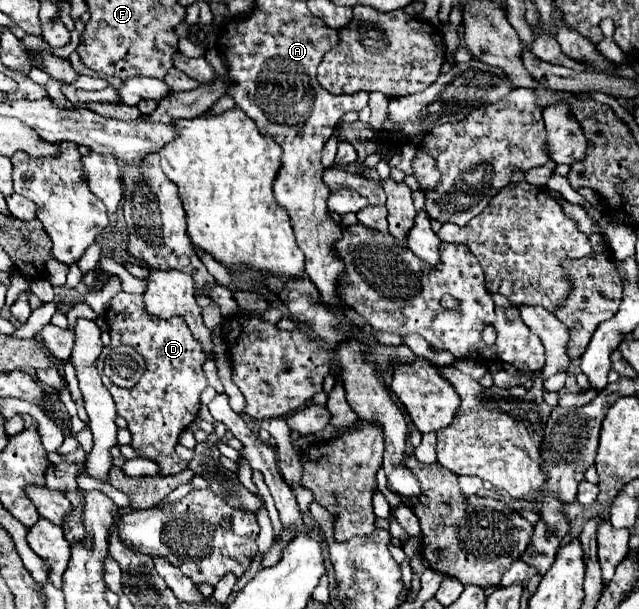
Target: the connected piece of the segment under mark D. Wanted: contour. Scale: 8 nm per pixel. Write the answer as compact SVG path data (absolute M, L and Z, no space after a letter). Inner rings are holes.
M119 292L111 300L105 318L109 322L111 346L133 346L143 356L147 370L131 390L119 388L107 378L102 382L105 382L115 400L117 414L127 420L127 428L133 436L133 448L139 452L139 456L157 460L157 464L161 464L161 476L177 474L187 466L187 462L179 460L175 454L175 444L179 434L197 418L199 394L207 386L201 370L201 364L207 360L207 356L191 336L185 320L153 320L151 316L145 316L137 296Z

